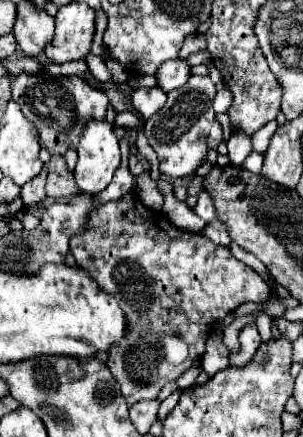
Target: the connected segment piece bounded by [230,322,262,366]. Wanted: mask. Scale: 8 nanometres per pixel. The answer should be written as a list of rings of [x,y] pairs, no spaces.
[[[248,322],[242,332],[240,332],[240,352],[238,354],[230,354],[230,364],[234,366],[244,366],[252,360],[252,356],[256,354],[256,350],[260,348],[262,340],[256,328],[256,322]]]

